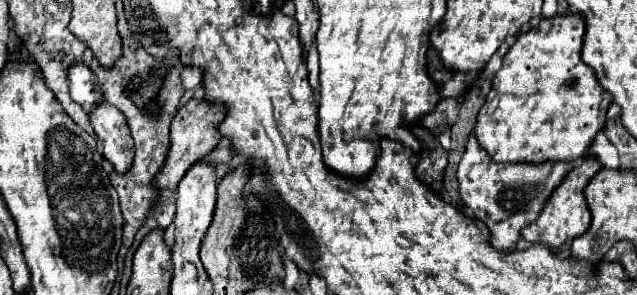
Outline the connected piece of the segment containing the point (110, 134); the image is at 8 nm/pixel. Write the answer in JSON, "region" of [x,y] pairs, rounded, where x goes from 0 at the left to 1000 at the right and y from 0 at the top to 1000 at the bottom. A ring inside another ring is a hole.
{"region":[[[152,353],[140,386],[143,427],[162,488],[162,536],[171,542],[184,590],[196,590],[209,556],[209,468],[199,434],[196,393],[177,353]]]}

